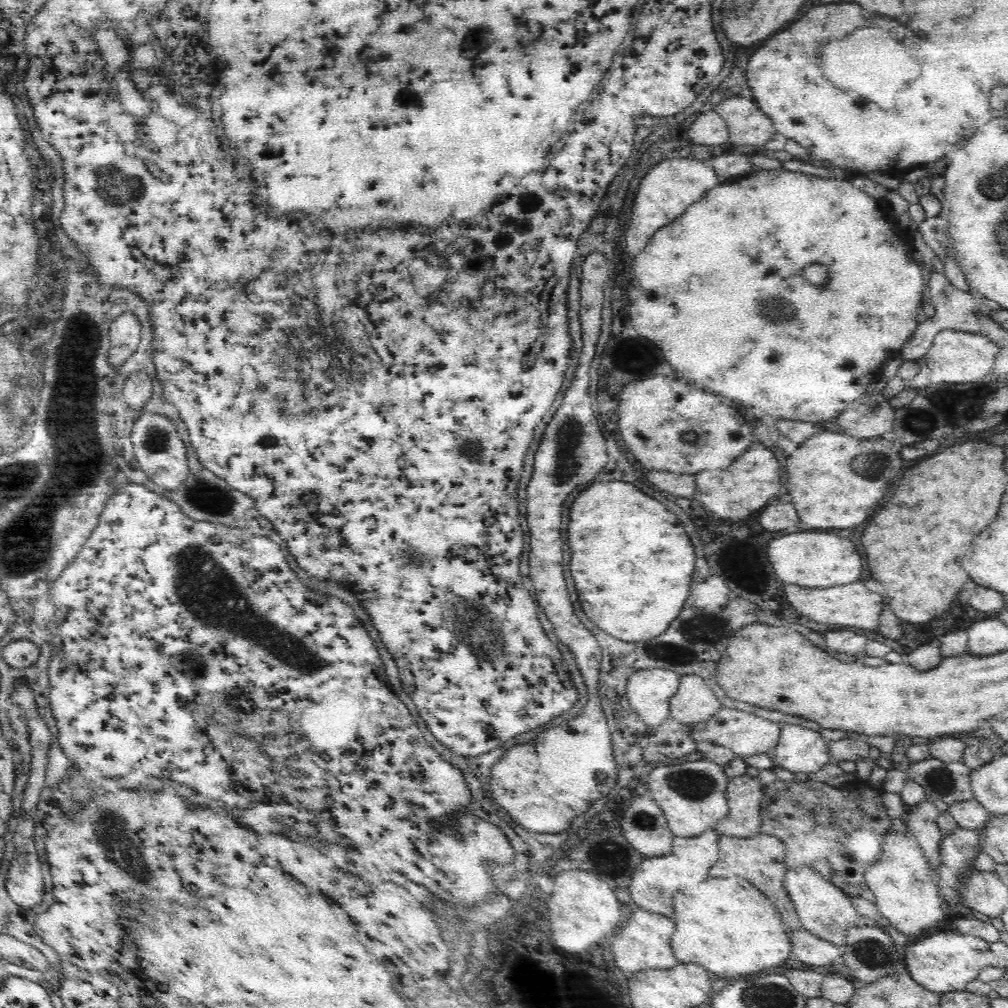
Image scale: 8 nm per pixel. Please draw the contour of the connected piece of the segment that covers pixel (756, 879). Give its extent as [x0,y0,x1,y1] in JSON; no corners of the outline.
[709,833,801,931]

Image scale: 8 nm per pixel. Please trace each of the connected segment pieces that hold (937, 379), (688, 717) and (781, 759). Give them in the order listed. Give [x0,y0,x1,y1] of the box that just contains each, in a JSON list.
[[925,329,1000,384],[668,675,722,725],[768,724,828,774]]

